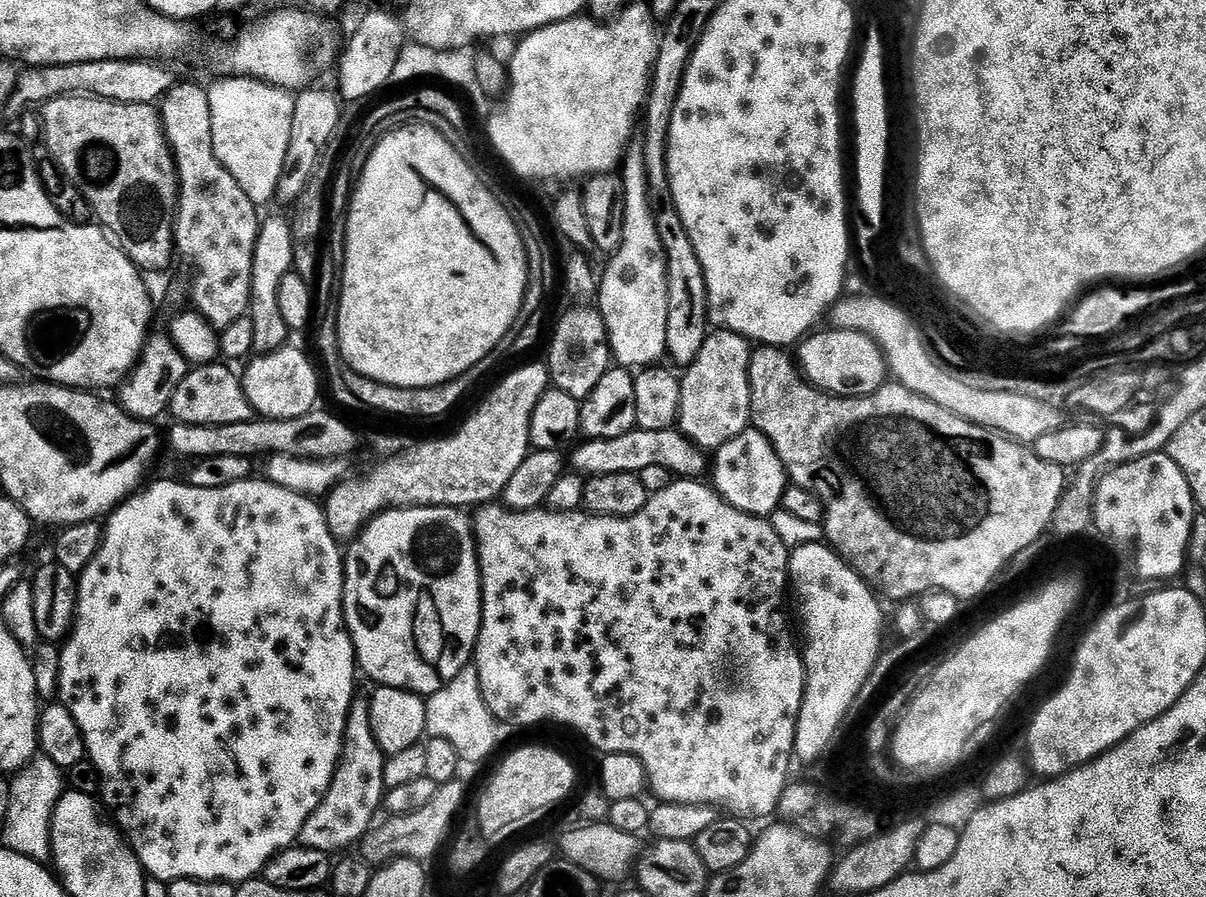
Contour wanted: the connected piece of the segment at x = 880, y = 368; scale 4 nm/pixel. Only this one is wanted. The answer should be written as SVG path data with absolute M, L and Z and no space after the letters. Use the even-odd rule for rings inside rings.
M845 328L827 331L817 331L799 345L798 364L804 367L803 378L813 388L833 396L868 396L877 392L886 383L886 365L880 348L861 332L851 332Z

